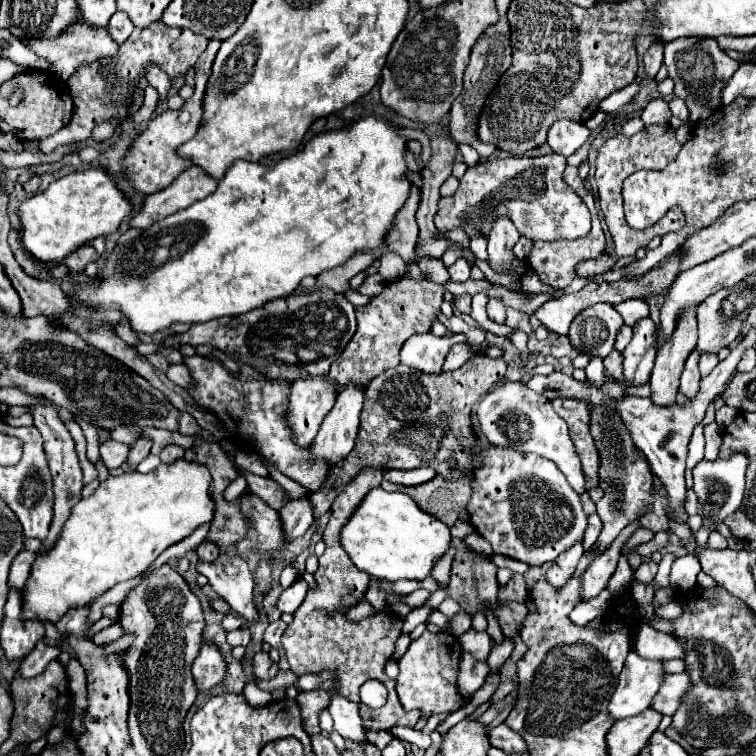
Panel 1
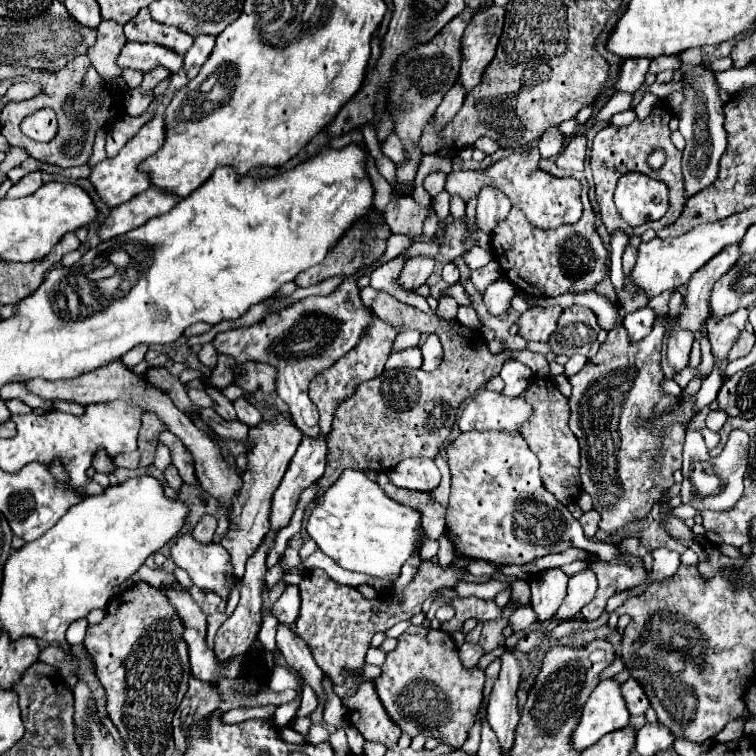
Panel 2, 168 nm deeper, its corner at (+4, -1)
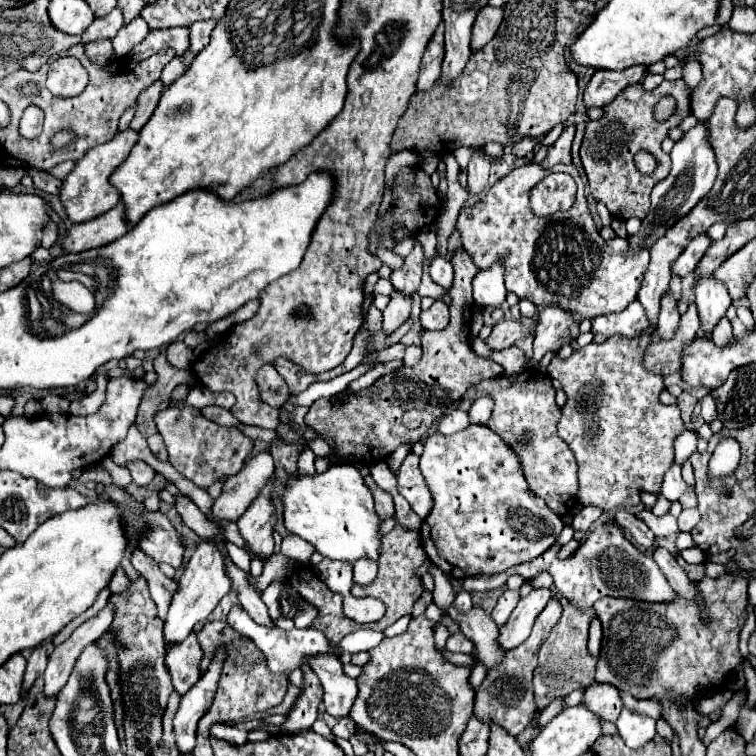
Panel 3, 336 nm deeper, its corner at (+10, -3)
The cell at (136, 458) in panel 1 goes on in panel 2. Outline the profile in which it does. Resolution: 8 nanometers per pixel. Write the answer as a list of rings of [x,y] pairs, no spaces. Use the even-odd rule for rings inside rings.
[[[150,412],[142,414],[142,428],[140,428],[140,436],[138,436],[140,470],[144,470],[146,466],[152,464],[154,450],[156,450],[156,444],[158,444],[158,436],[160,436],[162,430],[166,430],[166,426],[160,424],[160,420],[154,414],[150,414]]]

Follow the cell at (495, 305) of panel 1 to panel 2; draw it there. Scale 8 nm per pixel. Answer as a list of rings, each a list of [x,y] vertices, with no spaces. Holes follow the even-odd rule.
[[[506,278],[502,280],[496,280],[494,284],[490,284],[486,290],[484,290],[484,304],[488,308],[490,314],[498,316],[502,312],[506,312],[510,308],[510,300],[514,296],[514,284]]]

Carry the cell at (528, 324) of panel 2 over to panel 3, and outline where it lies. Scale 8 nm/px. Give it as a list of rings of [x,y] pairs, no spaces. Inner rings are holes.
[[[500,320],[492,326],[490,336],[484,340],[492,350],[504,350],[508,346],[512,346],[520,336],[528,336],[528,328],[522,322],[508,322],[508,320]]]

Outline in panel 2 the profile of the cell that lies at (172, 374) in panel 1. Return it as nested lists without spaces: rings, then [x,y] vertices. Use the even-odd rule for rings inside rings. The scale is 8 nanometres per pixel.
[[[188,388],[188,396],[190,396],[190,400],[192,400],[196,406],[200,406],[200,408],[208,408],[208,406],[212,406],[212,400],[210,400],[210,396],[208,396],[204,390]]]

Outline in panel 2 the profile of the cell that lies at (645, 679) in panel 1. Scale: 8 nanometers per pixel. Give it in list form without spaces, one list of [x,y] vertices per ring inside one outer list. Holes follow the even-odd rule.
[[[614,678],[602,680],[592,692],[582,710],[580,724],[574,732],[574,746],[586,750],[596,744],[604,734],[624,728],[628,724],[628,706],[620,696],[620,682]]]

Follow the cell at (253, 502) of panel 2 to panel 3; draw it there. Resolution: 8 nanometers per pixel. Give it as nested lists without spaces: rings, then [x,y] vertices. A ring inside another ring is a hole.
[[[200,542],[194,556],[184,568],[182,578],[178,580],[178,590],[170,602],[170,610],[164,618],[164,638],[166,646],[172,646],[174,642],[184,642],[188,634],[192,632],[194,624],[200,620],[206,620],[208,614],[216,608],[220,598],[230,592],[230,578],[224,572],[224,558],[216,544],[212,542]]]

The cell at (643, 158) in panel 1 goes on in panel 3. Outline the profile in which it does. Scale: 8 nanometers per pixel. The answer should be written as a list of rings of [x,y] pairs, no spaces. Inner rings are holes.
[[[664,80],[660,86],[656,86],[650,92],[644,90],[642,84],[634,84],[626,86],[626,90],[622,90],[622,94],[618,94],[618,98],[614,98],[614,102],[610,102],[610,106],[604,106],[602,110],[604,116],[600,120],[592,120],[586,124],[580,148],[580,158],[588,176],[588,188],[594,200],[604,202],[612,216],[624,220],[632,216],[644,218],[650,212],[650,192],[654,184],[670,174],[670,156],[662,152],[660,144],[668,136],[668,132],[676,128],[690,114],[690,88],[686,86],[684,80],[674,80],[674,82]],[[666,94],[672,94],[678,102],[676,114],[668,122],[656,122],[652,118],[652,110],[656,102]],[[620,128],[622,134],[628,138],[628,142],[624,144],[620,144]],[[640,150],[650,152],[656,160],[656,170],[650,176],[644,176],[640,170],[636,170],[634,156]]]

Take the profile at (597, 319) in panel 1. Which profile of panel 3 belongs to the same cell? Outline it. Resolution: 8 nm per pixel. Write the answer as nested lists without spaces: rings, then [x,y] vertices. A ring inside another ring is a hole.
[[[546,306],[538,314],[536,336],[534,336],[534,354],[528,360],[528,364],[536,368],[548,350],[558,352],[560,346],[570,344],[570,340],[578,338],[578,334],[580,334],[578,324],[570,318],[570,314],[566,310],[560,310],[558,306]]]

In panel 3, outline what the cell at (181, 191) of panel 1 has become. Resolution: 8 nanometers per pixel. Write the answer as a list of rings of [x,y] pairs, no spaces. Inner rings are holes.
[[[118,204],[98,218],[70,226],[60,246],[66,254],[84,252],[84,250],[92,250],[92,248],[110,244],[116,238],[120,238],[122,234],[126,234],[128,230],[130,226],[124,220],[124,208],[122,204]]]

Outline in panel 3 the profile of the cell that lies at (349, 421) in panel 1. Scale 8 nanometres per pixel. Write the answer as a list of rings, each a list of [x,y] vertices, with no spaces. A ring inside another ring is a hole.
[[[268,484],[260,492],[260,496],[254,500],[254,504],[236,522],[240,536],[246,544],[246,550],[260,560],[268,560],[274,552],[272,532],[274,532],[276,518],[274,518],[274,508],[268,498],[270,490],[272,490],[272,484]]]

